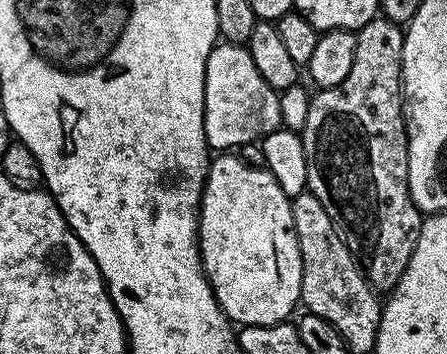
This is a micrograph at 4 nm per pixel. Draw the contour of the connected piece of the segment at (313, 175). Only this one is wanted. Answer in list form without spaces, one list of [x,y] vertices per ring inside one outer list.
[[[382,16],[361,27],[355,35],[357,52],[353,68],[349,68],[349,76],[345,76],[341,84],[320,89],[319,95],[316,93],[312,97],[309,116],[301,131],[309,168],[309,193],[321,200],[325,212],[329,212],[340,231],[347,232],[358,222],[371,222],[371,227],[363,234],[363,246],[367,249],[365,273],[368,282],[379,292],[394,290],[401,280],[413,256],[413,248],[417,248],[425,221],[424,215],[413,204],[407,187],[407,124],[401,81],[404,33],[400,23],[390,22]]]

